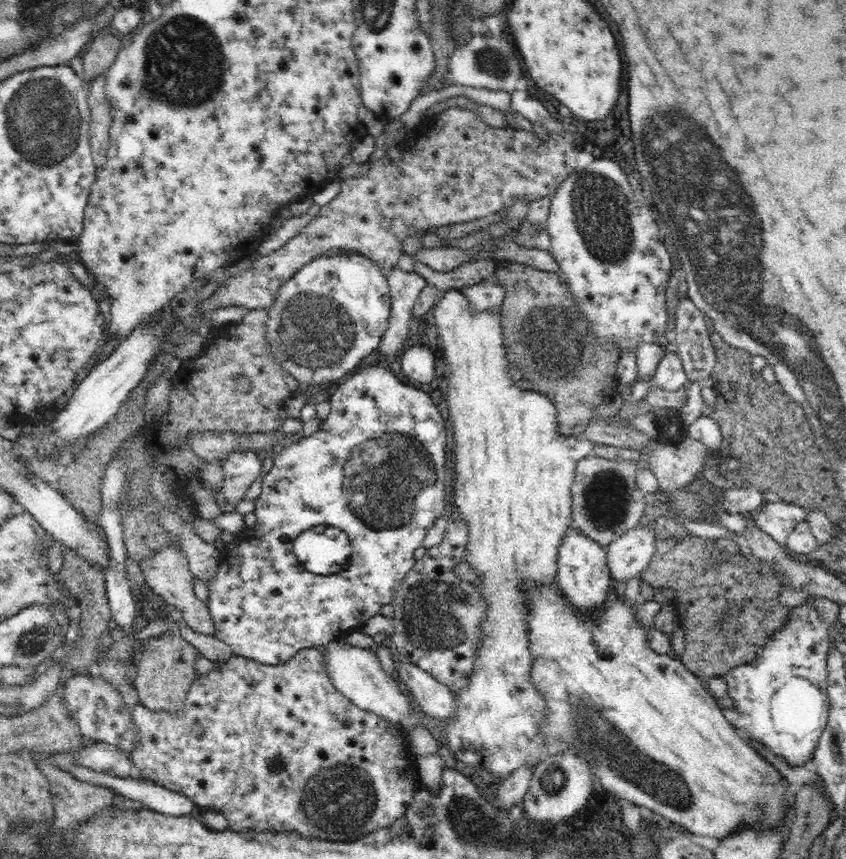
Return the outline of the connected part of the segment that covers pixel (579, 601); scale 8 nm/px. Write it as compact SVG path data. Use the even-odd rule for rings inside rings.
M572 524L566 528L562 536L562 546L558 548L558 582L564 592L564 598L578 608L578 612L594 614L602 602L608 598L608 592L612 590L612 574L608 566L608 550L598 544L594 538L586 536L582 530L572 528Z

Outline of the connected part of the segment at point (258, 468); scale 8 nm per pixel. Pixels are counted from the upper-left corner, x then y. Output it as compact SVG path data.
M230 452L224 460L224 486L216 496L220 510L234 512L236 504L244 500L252 488L252 484L262 476L262 458L254 452Z

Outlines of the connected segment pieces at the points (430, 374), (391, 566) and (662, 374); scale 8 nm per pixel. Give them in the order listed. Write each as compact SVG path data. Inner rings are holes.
M414 346L402 356L402 372L420 384L430 384L436 380L434 368L434 354L428 346Z
M390 358L386 360L376 360L372 362L372 366L364 366L358 368L354 374L350 374L346 380L340 382L338 390L330 396L330 416L326 420L322 420L320 430L314 436L304 436L300 438L296 444L288 444L282 448L282 452L278 452L274 456L274 464L270 468L270 472L264 476L262 480L262 496L256 500L256 526L254 528L246 528L240 538L232 540L230 544L226 544L224 556L220 560L218 572L214 576L214 580L208 584L210 588L210 598L208 598L208 608L216 626L216 636L230 644L234 650L234 656L244 656L250 660L256 660L260 664L270 664L270 666L278 666L288 662L294 654L298 654L302 648L314 648L314 646L326 646L336 638L342 638L354 630L360 630L368 618L374 618L376 614L380 614L380 608L384 604L392 604L396 592L400 590L402 582L406 580L408 572L414 568L416 560L414 560L414 550L422 546L428 530L436 524L436 520L440 516L444 516L444 490L446 490L446 466L444 466L444 458L446 458L446 426L444 426L444 418L438 410L438 406L432 404L430 394L404 384L402 380L396 378L396 374L390 368ZM314 526L334 526L340 528L350 544L352 544L352 566L346 568L346 572L342 574L330 574L330 576L320 576L320 574L310 574L302 562L298 560L296 552L294 552L294 540L314 528Z
M664 354L664 358L660 360L658 364L658 370L654 374L652 380L638 380L630 394L626 396L626 402L638 402L638 400L644 400L646 398L646 392L650 388L650 384L658 384L660 388L664 390L678 390L682 386L688 386L688 376L684 372L684 364L682 364L682 358L678 354Z

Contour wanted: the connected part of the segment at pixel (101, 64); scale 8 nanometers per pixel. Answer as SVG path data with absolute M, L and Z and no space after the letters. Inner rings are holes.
M96 34L84 56L84 82L92 82L98 76L104 76L118 58L122 46L126 44L118 36Z

